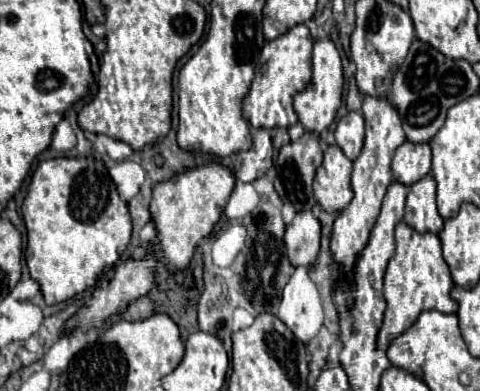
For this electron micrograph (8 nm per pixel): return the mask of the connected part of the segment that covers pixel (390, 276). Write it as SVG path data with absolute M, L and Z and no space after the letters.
M401 222L395 228L395 240L397 240L397 250L393 258L387 264L385 272L385 318L383 326L377 336L377 346L381 350L387 350L387 346L401 336L425 310L439 310L439 312L455 312L457 302L451 298L451 288L453 280L449 274L449 266L445 264L441 256L441 242L439 236L427 232L419 234L413 228L409 228L405 222Z

